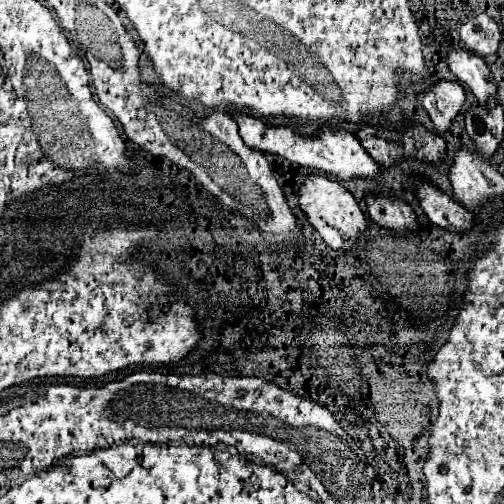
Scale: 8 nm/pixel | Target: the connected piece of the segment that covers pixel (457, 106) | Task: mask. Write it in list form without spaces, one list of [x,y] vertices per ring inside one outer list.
[[[440,80],[430,92],[418,94],[418,100],[430,114],[430,120],[434,122],[438,134],[444,134],[450,130],[452,122],[464,108],[466,92],[458,82]]]

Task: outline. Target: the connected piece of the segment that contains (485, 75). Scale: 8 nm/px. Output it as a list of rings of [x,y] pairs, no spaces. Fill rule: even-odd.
[[[454,48],[448,54],[448,66],[454,72],[454,76],[472,90],[480,106],[486,106],[490,98],[498,98],[496,82],[490,76],[490,68],[480,56]]]

